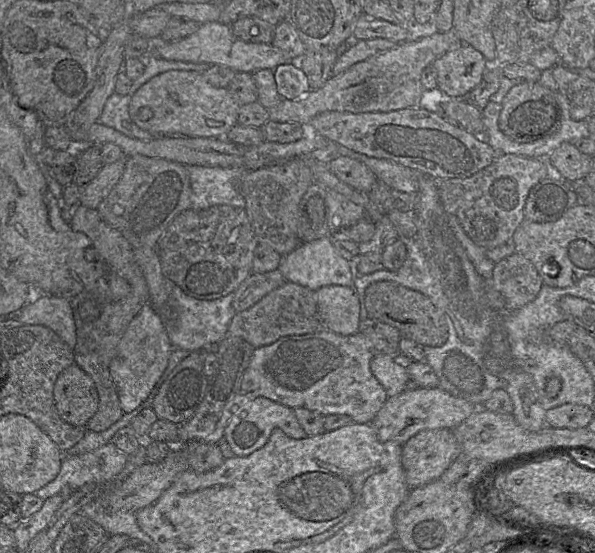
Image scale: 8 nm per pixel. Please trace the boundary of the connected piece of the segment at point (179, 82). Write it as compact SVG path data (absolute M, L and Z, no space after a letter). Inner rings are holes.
M169 70L154 76L133 95L129 103L129 115L132 121L141 129L154 136L187 136L203 138L225 138L227 133L238 124L241 105L236 96L228 88L218 88L208 83L203 72L192 70ZM148 108L152 111L150 120L140 118L141 110Z

